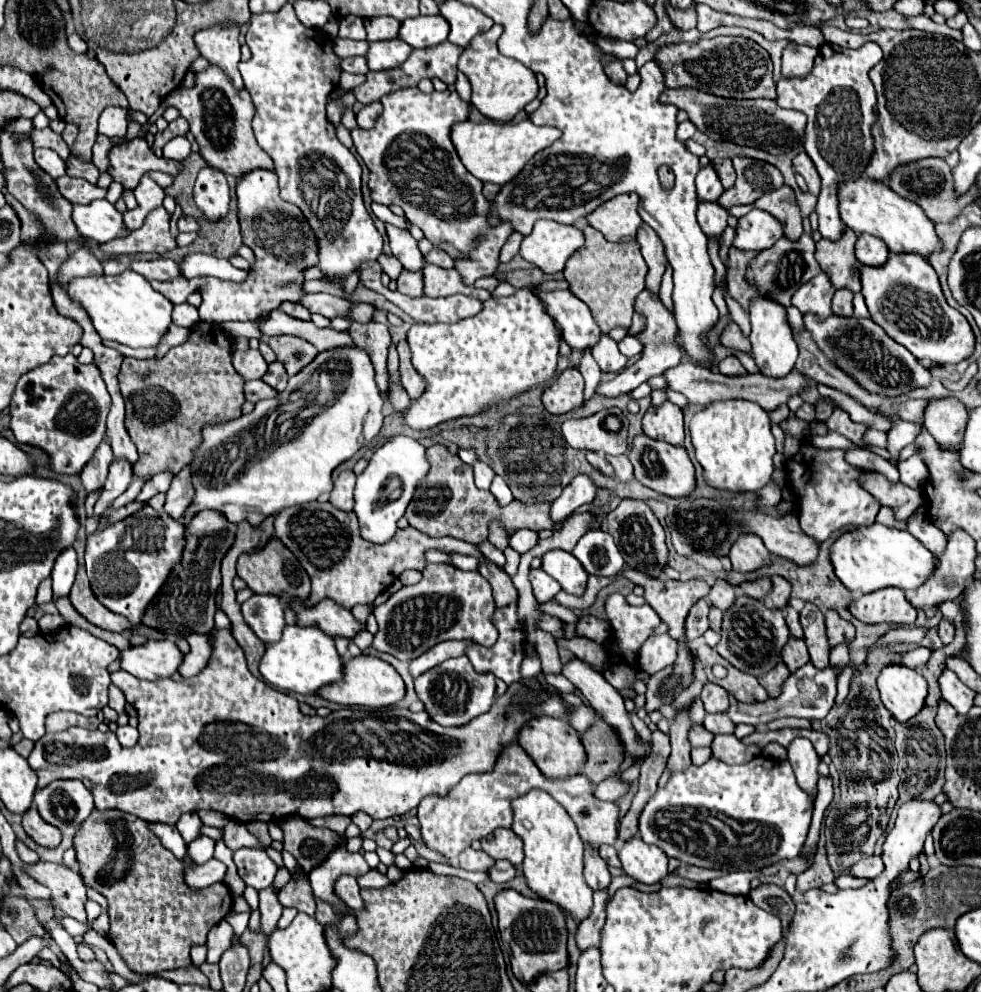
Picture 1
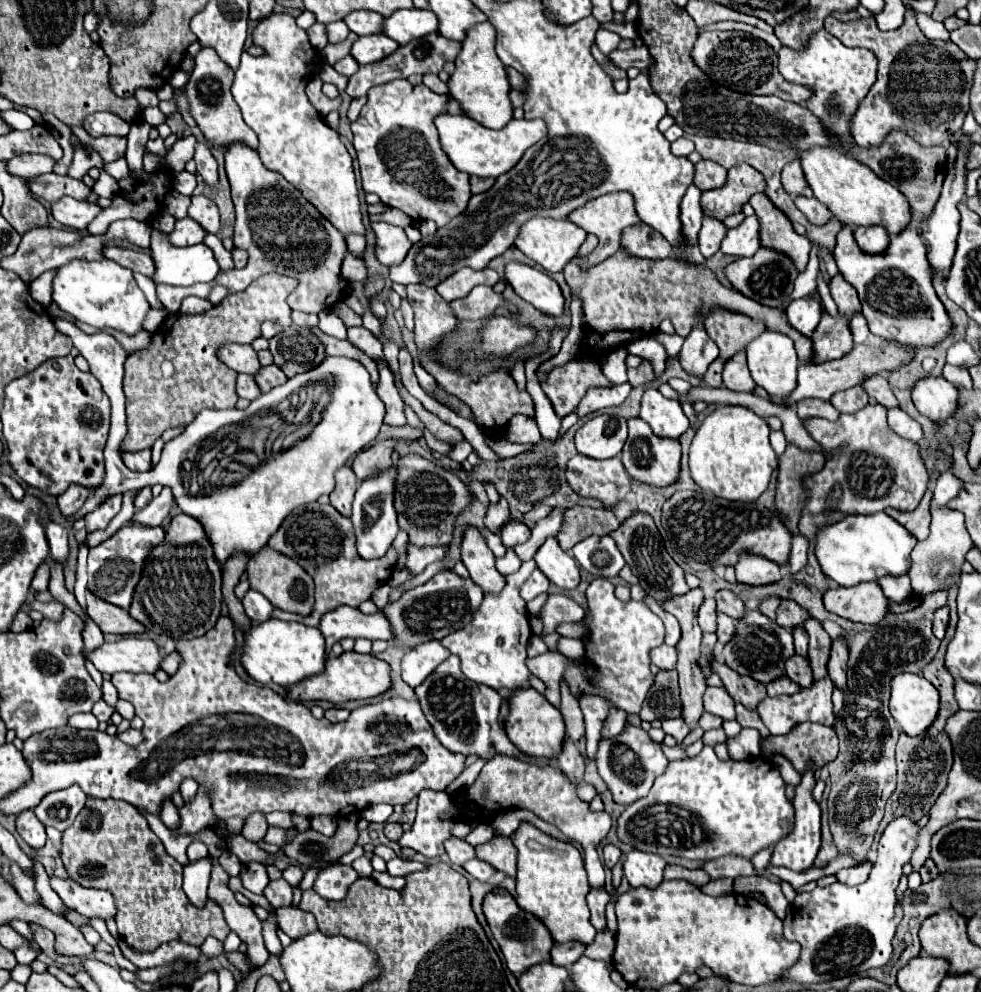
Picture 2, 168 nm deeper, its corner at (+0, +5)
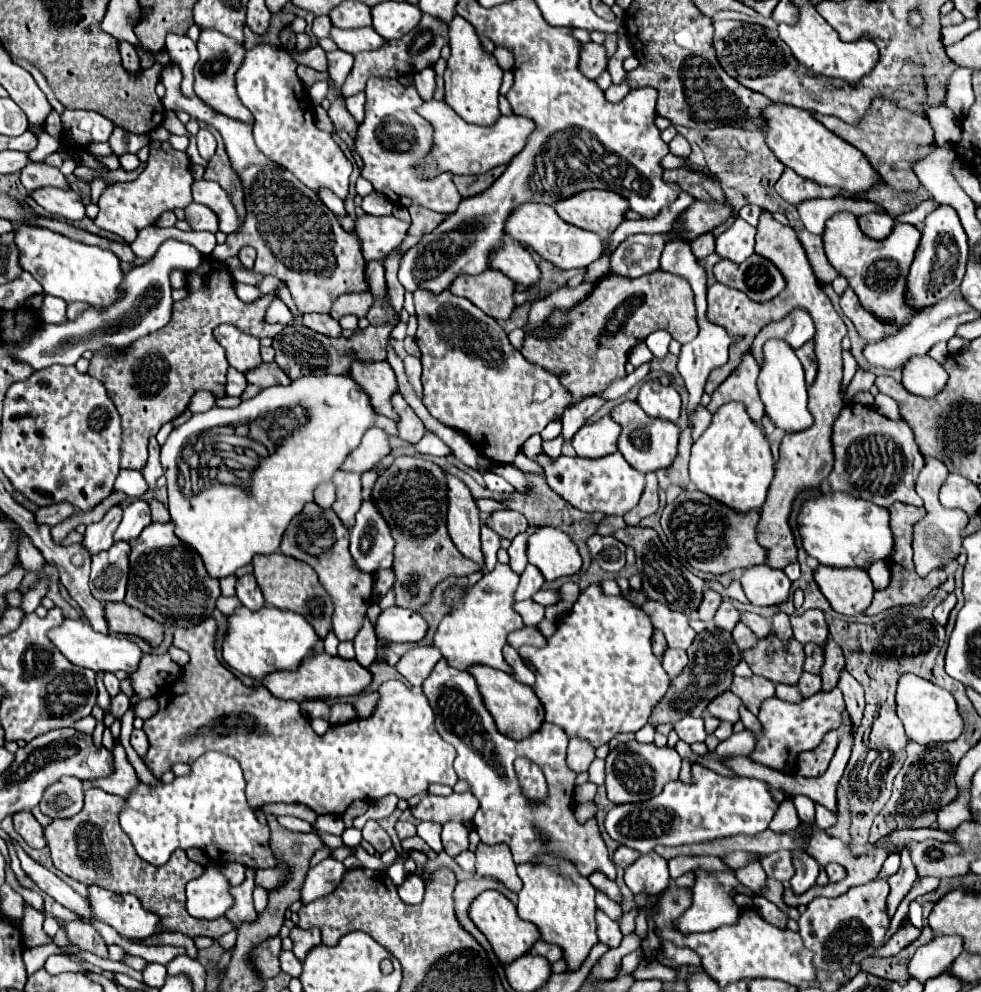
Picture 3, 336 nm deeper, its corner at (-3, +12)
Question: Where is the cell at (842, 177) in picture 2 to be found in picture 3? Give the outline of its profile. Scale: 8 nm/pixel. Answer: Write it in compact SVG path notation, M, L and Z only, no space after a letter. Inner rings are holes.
M773 103L767 109L767 145L785 167L791 167L797 175L815 181L817 185L843 189L855 195L867 193L879 185L881 177L869 163L869 159L859 153L859 149L855 149L853 145L825 129L821 123L817 123L809 111L783 103Z

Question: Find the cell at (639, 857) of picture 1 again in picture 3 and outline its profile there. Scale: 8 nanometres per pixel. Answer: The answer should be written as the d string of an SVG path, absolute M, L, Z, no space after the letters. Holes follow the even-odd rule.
M655 851L641 855L633 865L625 869L625 883L633 893L647 891L651 895L661 893L669 885L669 869L667 861Z

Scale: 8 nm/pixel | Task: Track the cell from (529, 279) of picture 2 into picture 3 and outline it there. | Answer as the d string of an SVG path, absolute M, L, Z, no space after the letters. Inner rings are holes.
M511 237L503 241L503 249L495 251L495 257L491 257L491 267L501 269L509 279L527 289L535 287L541 277L541 271L533 257L529 255L529 251Z

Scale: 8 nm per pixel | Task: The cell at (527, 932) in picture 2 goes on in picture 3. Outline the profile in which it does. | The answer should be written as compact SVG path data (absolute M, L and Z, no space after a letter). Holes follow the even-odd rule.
M483 891L469 907L469 915L475 921L475 925L487 935L487 939L493 945L493 951L497 953L497 957L501 959L501 963L511 963L519 957L523 957L525 953L531 951L531 947L541 939L541 933L537 929L535 923L523 921L521 917L517 917L517 909L515 905L499 891Z

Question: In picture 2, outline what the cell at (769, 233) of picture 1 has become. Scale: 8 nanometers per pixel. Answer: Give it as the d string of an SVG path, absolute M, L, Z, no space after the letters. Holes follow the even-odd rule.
M756 216L744 218L744 222L732 230L728 230L726 238L722 240L720 252L736 256L736 258L750 258L756 250L760 248L760 238L758 238L758 220Z

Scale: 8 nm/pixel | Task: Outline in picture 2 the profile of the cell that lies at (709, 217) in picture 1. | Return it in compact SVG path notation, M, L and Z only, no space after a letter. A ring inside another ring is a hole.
M704 218L702 220L702 228L698 234L698 246L704 258L710 258L712 254L716 254L720 250L720 242L726 236L726 226L716 220L716 218Z

